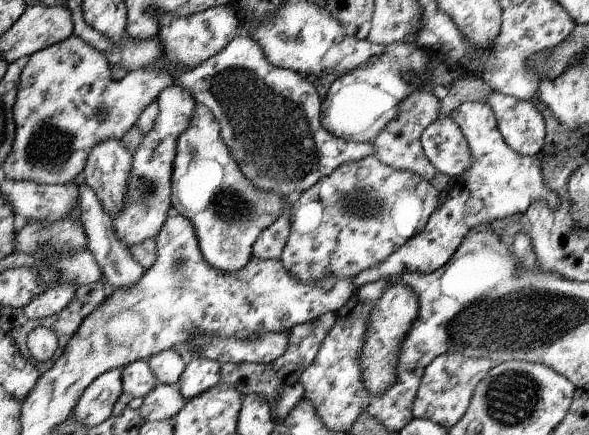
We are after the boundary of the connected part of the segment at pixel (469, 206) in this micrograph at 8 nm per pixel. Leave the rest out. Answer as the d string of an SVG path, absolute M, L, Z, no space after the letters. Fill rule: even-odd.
M463 102L450 114L463 127L474 152L474 166L459 178L448 182L447 196L439 210L435 210L430 224L422 233L410 238L397 252L390 254L381 265L359 273L353 278L355 290L363 285L405 273L431 274L439 270L455 254L463 239L479 224L491 224L507 216L521 217L536 200L544 200L552 209L558 207L557 195L545 188L540 168L541 152L537 155L520 155L505 141L498 129L493 109L484 102Z

